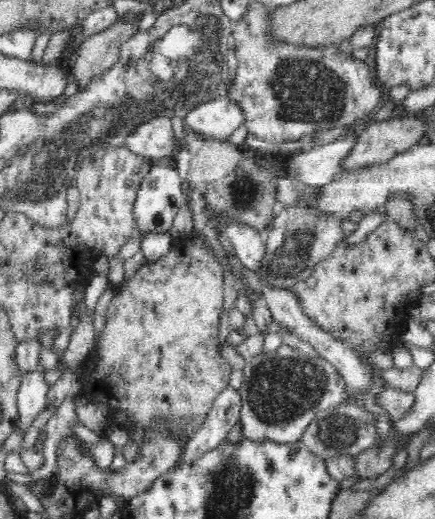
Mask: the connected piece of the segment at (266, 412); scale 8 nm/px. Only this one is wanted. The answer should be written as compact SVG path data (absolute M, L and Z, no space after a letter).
M261 352L245 364L244 380L240 387L242 399L241 433L245 438L253 440L275 440L277 443L289 443L301 440L305 429L321 411L336 409L339 405L349 402L348 387L341 376L341 372L329 360L321 361L321 354L311 357L309 363L315 371L307 375L305 361L297 359L283 359L283 357L269 357Z

